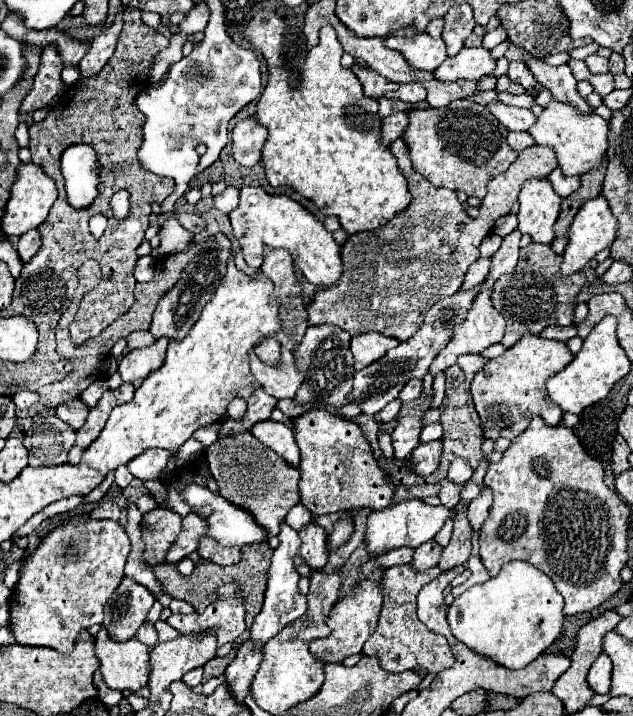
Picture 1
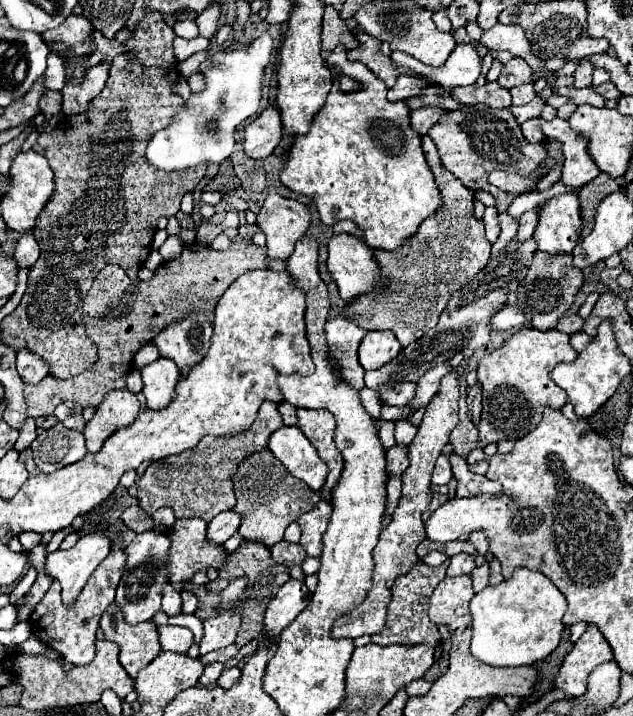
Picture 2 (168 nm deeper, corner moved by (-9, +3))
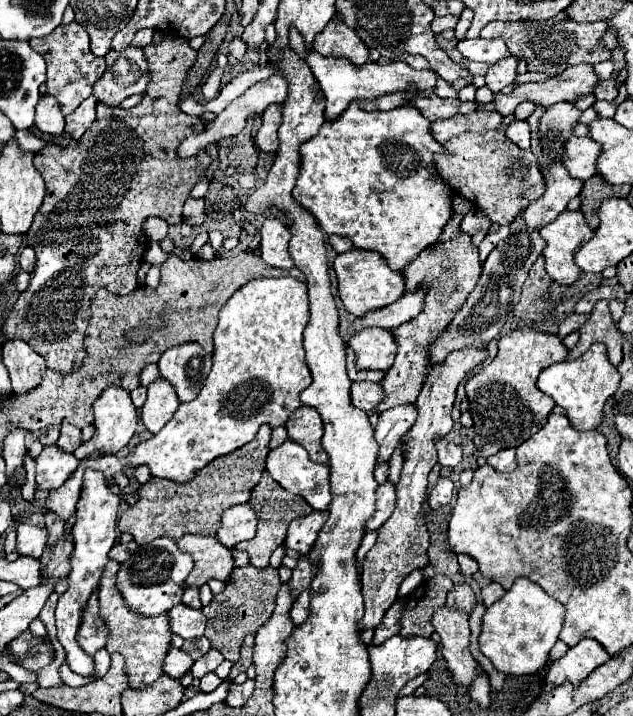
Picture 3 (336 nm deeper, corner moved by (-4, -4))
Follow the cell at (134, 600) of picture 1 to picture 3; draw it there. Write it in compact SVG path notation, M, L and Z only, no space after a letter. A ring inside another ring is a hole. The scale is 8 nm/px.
M157 538L155 544L141 546L139 552L131 554L131 560L123 562L123 568L117 574L117 584L131 610L143 616L157 616L181 602L181 596L185 592L185 580L191 570L191 556L183 554L171 538Z

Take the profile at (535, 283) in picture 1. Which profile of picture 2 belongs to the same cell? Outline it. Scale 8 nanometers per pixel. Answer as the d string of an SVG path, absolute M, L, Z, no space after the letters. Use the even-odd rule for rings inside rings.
M536 251L534 257L532 257L532 267L530 267L526 279L516 289L516 297L518 297L516 307L524 311L526 321L530 323L530 327L540 329L540 331L554 329L558 319L574 303L574 297L580 291L582 283L584 283L584 275L582 275L580 269L576 269L572 265L572 255L570 253L550 255L550 253L544 253L544 251Z

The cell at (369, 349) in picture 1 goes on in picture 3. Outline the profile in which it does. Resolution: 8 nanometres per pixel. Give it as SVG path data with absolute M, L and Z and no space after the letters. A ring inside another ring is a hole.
M365 328L355 332L349 346L357 352L357 368L387 372L397 354L397 342L387 328Z

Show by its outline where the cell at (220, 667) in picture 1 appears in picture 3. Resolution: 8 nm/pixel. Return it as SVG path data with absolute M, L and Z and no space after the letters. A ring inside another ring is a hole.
M249 634L247 638L245 638L245 642L243 642L243 646L241 646L241 658L233 664L233 670L231 670L231 674L229 674L229 678L233 680L237 674L241 674L241 672L245 672L251 664L253 664L253 634Z

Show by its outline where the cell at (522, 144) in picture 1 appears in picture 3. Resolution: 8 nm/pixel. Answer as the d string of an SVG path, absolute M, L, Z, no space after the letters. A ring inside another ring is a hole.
M513 120L513 122L507 126L505 136L507 136L513 144L517 144L519 148L523 148L523 150L529 148L531 130L529 130L529 124L527 124L527 122L517 122L517 120Z

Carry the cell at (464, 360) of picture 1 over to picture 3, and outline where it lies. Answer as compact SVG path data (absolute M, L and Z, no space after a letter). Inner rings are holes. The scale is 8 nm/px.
M347 346L347 370L349 370L349 378L353 382L361 382L361 380L373 380L373 382L379 382L383 380L383 372L377 372L377 370L359 370L355 366L355 352Z

